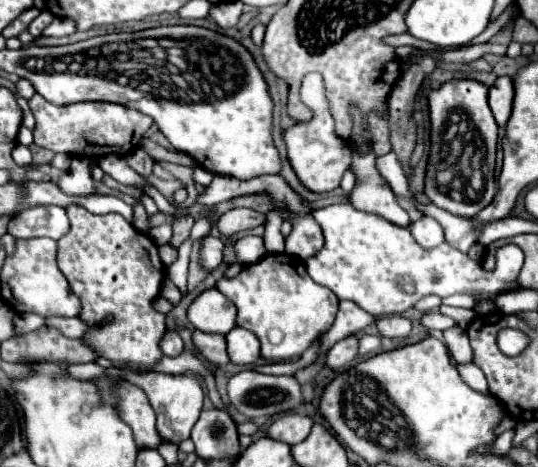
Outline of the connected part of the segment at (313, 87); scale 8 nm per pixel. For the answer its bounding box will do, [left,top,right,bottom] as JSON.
[284,73,352,193]

